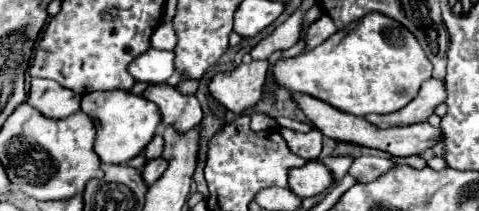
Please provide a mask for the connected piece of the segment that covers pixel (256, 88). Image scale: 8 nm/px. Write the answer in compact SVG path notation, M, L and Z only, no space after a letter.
M253 60L251 64L239 64L235 70L219 72L211 80L211 96L235 114L247 112L261 98L267 68L267 60Z

